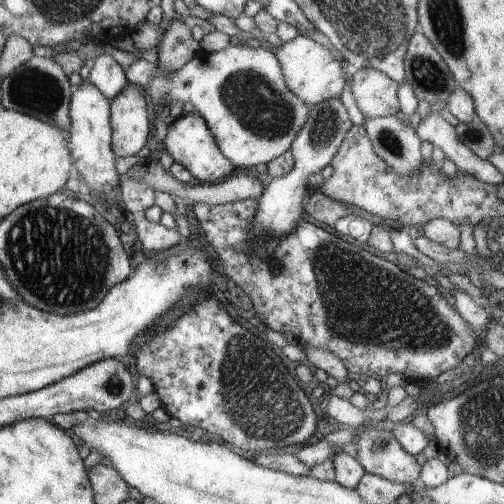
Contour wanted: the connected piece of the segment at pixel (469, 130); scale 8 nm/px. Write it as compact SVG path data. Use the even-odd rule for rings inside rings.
M476 116L471 121L462 121L455 126L460 142L463 142L478 158L488 158L499 148L489 128Z

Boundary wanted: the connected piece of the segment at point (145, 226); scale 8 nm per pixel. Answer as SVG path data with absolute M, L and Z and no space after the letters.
M143 214L135 217L136 232L138 234L137 247L145 254L148 252L160 252L171 246L176 246L182 239L178 230L169 229L160 223L151 223Z

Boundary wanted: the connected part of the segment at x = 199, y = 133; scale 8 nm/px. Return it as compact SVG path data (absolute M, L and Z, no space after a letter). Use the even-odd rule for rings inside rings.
M196 110L181 114L176 120L167 125L167 133L163 138L163 150L168 152L175 163L181 164L195 178L195 182L215 183L226 179L234 170L233 164L228 160L212 136L206 121Z

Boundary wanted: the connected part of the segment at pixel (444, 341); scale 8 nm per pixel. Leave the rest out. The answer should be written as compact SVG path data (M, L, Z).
M256 199L212 206L204 203L193 205L206 240L218 252L224 274L252 300L257 316L263 322L262 328L290 332L300 345L334 353L352 374L366 374L366 377L374 376L380 380L392 372L402 372L414 384L422 380L425 383L427 378L436 378L471 359L474 347L483 343L482 338L447 301L448 298L440 295L437 286L426 281L420 282L412 275L400 272L398 265L356 246L352 246L350 274L350 241L346 242L304 219L281 239L268 239L249 249L247 239L258 209L259 202Z

